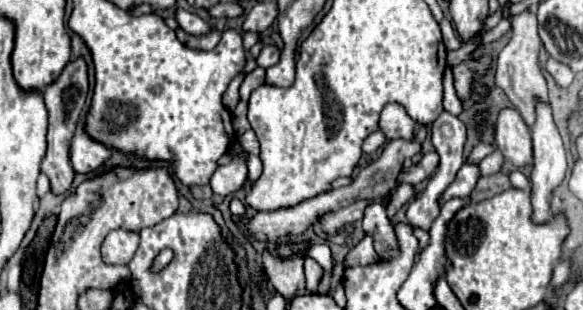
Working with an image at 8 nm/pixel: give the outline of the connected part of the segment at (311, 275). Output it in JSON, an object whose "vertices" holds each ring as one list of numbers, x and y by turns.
{"vertices":[[306,258,304,270,306,270,306,286,308,286,308,292,310,292,310,294,318,292,318,284,322,282,326,270,324,270,318,262,314,262,312,258]]}

